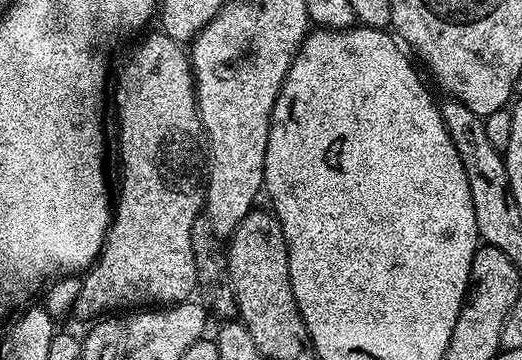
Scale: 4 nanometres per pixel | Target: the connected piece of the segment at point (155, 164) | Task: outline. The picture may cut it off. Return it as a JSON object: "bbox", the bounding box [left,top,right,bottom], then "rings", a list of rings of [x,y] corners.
{"bbox":[75,31,206,322],"rings":[[[163,31],[155,32],[133,51],[120,73],[120,86],[116,89],[116,105],[120,108],[120,165],[124,168],[124,178],[120,181],[120,198],[115,198],[114,216],[100,256],[83,274],[76,296],[75,316],[88,322],[97,315],[113,311],[178,305],[187,302],[197,288],[192,228],[204,208],[206,134],[200,122],[189,50]]]}

